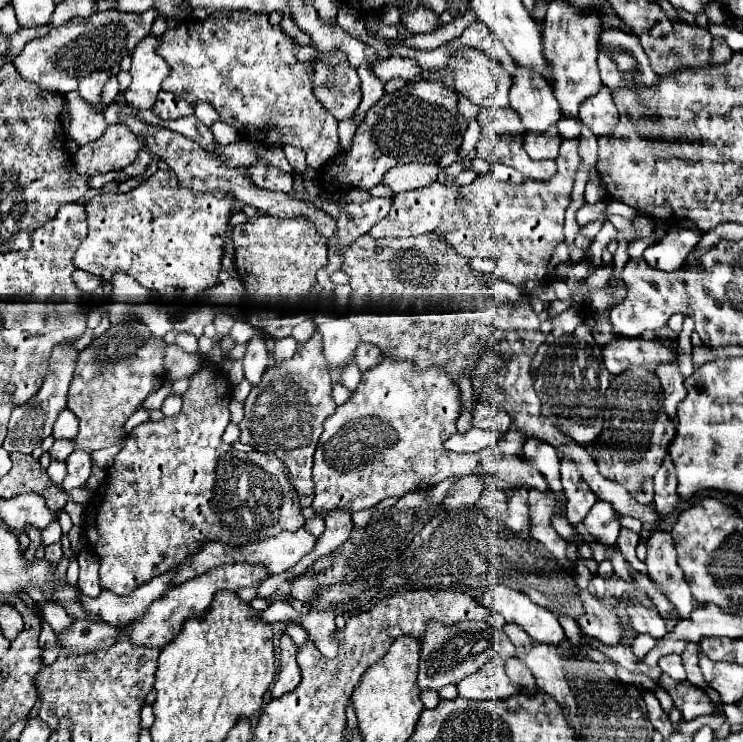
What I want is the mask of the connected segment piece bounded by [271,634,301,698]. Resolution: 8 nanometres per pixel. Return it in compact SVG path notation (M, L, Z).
M283 634L279 644L279 674L271 690L273 698L281 698L283 694L295 690L297 684L301 682L301 670L295 662L295 656L297 656L297 646L293 644L289 634Z

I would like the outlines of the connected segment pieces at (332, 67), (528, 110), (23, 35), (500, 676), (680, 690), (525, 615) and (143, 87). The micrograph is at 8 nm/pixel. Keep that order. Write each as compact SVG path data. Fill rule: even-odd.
M343 52L321 54L313 64L313 92L319 102L337 118L347 120L361 102L361 80L357 70L349 66Z
M517 68L513 72L509 104L531 132L545 132L561 120L559 102L551 94L549 80L531 70Z
M37 26L37 28L19 28L15 34L11 34L7 40L9 40L9 48L5 50L7 56L17 56L23 46L33 40L33 38L39 38L43 34L47 34L51 30L51 26Z
M487 662L483 668L471 676L467 676L463 682L457 684L459 696L467 700L503 700L517 690L511 686L509 676L505 674L503 664Z
M689 682L675 684L675 690L671 690L671 696L675 706L683 712L685 720L693 720L699 714L717 714L717 708L713 708L709 696Z
M493 586L477 602L489 610L501 612L505 622L519 624L535 642L559 644L567 638L551 610L533 604L529 596L513 588Z
M147 36L133 52L133 64L129 70L133 82L123 96L127 106L135 110L151 110L157 102L161 82L171 74L167 62L163 62L163 58L155 52L157 44L159 40L155 36Z

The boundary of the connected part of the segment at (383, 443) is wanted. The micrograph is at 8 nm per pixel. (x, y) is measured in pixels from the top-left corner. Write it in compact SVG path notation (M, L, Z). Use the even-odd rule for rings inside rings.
M383 358L377 366L363 372L359 386L351 392L349 400L337 406L335 414L323 422L323 434L315 450L313 480L315 498L313 512L325 516L331 510L367 510L377 506L385 498L401 498L411 490L427 490L453 476L469 474L493 474L505 476L505 466L491 448L477 454L449 452L443 442L457 432L455 422L459 418L459 388L443 374L443 370L427 370L427 374L415 374L407 362L391 362Z

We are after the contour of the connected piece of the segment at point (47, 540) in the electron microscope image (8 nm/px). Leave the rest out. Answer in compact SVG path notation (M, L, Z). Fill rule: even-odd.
M53 520L51 526L47 526L47 528L41 530L41 544L49 546L49 544L59 542L59 540L61 540L61 526L59 526L57 520Z

